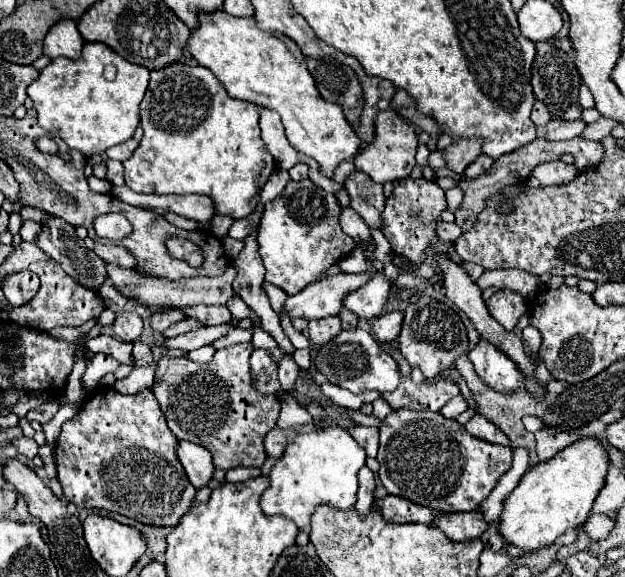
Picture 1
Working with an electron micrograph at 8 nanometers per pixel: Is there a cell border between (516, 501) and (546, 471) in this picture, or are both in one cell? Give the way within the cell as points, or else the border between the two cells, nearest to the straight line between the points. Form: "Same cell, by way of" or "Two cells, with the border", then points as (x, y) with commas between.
Same cell, by way of (536, 491)

